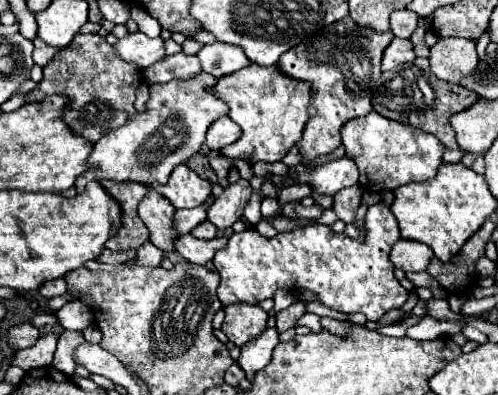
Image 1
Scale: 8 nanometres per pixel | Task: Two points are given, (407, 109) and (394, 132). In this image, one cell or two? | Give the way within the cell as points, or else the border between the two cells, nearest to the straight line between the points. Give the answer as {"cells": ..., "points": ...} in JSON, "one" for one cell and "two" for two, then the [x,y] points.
{"cells":"two","points":[[373,111],[387,119],[411,125],[411,127],[420,129],[422,132],[434,135],[446,148]]}

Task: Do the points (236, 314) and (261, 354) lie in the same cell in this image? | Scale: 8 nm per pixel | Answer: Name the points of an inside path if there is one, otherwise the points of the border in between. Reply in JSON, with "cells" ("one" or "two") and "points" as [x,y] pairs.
{"cells":"two","points":[[241,348],[245,343],[260,337],[261,333],[267,328]]}

